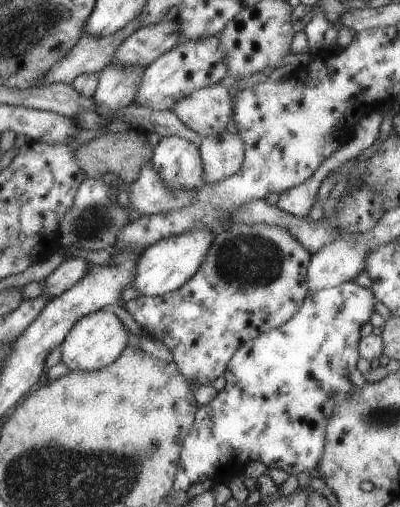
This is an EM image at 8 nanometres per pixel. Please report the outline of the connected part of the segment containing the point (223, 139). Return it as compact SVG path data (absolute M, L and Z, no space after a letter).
M222 130L216 136L204 136L198 149L202 162L201 183L224 181L240 169L244 148L238 134Z

